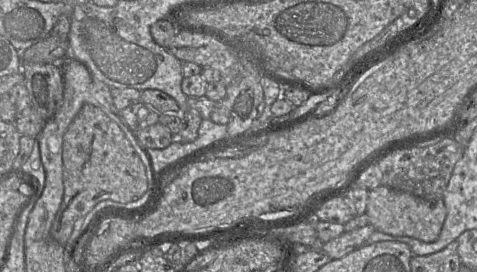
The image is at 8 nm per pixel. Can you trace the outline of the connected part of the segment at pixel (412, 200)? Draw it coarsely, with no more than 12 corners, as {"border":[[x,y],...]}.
{"border":[[380,185],[366,213],[376,231],[431,243],[447,210]]}

